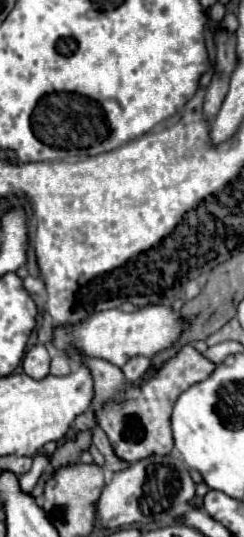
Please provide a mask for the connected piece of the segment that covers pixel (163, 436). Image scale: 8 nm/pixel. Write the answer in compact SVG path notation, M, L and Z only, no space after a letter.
M193 346L181 348L157 370L151 380L143 384L129 384L121 368L101 358L77 358L77 354L69 354L69 360L89 366L89 372L93 374L93 410L97 422L105 430L115 454L127 462L137 462L153 454L169 454L173 450L171 410L175 400L189 386L205 380L215 370L215 364L199 354Z

